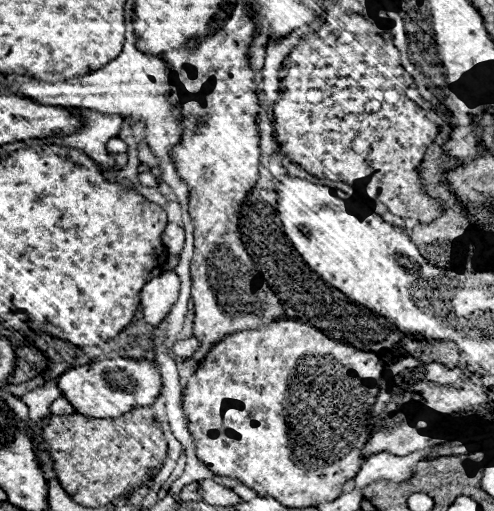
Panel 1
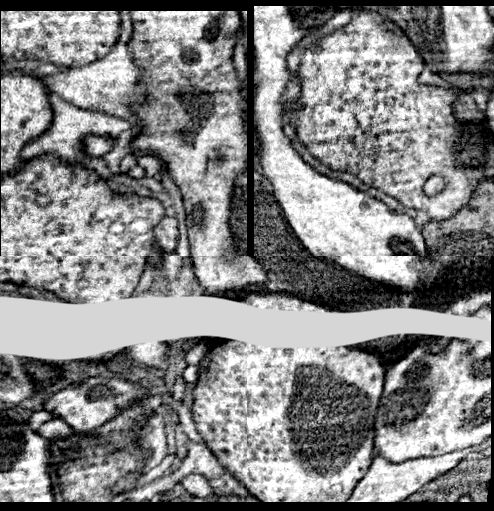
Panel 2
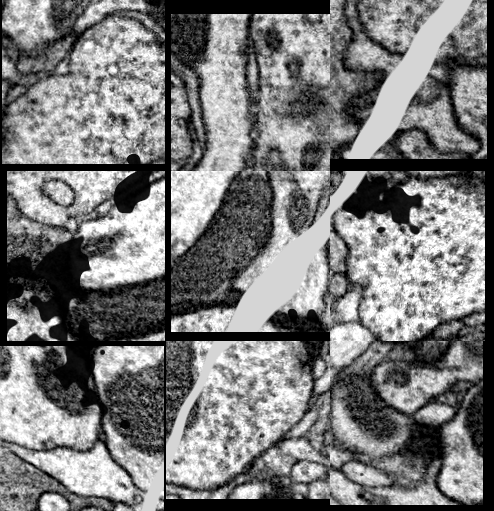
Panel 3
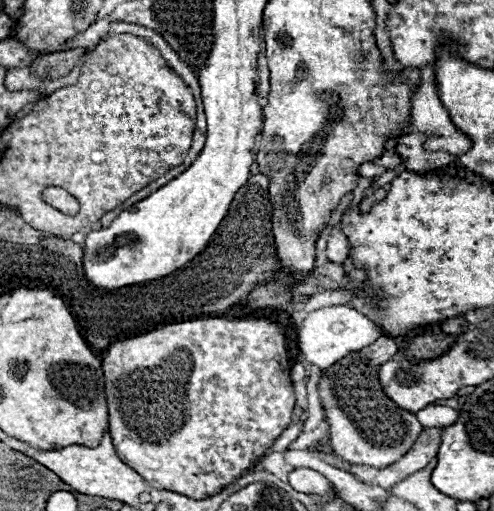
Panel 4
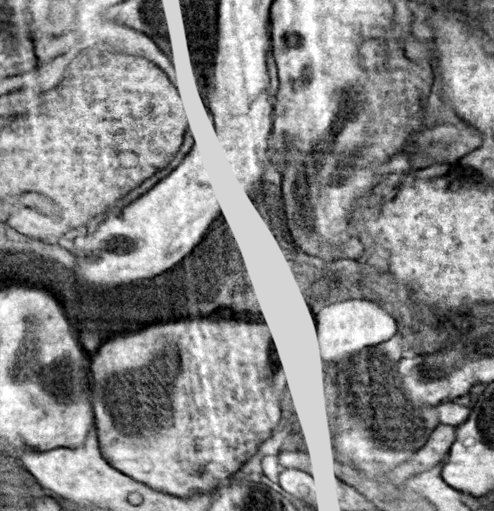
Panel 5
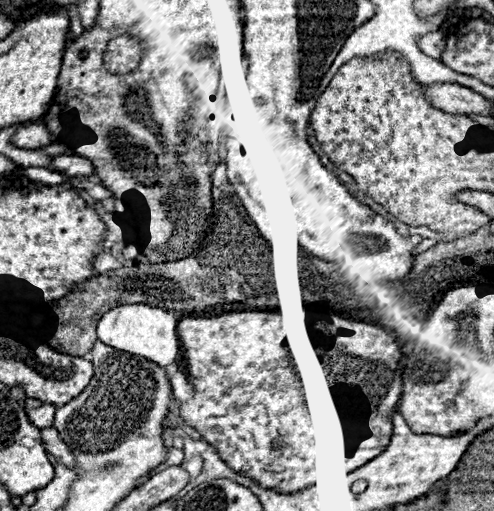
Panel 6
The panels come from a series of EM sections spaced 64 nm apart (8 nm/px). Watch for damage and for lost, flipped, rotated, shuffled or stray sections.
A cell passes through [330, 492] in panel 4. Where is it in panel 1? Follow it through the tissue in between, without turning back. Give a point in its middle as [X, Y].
[214, 494]

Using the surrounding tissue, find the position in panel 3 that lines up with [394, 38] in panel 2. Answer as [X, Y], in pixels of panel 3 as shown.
[96, 34]

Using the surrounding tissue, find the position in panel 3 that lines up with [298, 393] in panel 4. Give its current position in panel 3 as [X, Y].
[313, 390]

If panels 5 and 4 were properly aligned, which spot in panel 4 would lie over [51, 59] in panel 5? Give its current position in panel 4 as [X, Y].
[72, 54]

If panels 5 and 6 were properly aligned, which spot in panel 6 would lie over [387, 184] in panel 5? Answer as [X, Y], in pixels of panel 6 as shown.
[93, 187]

